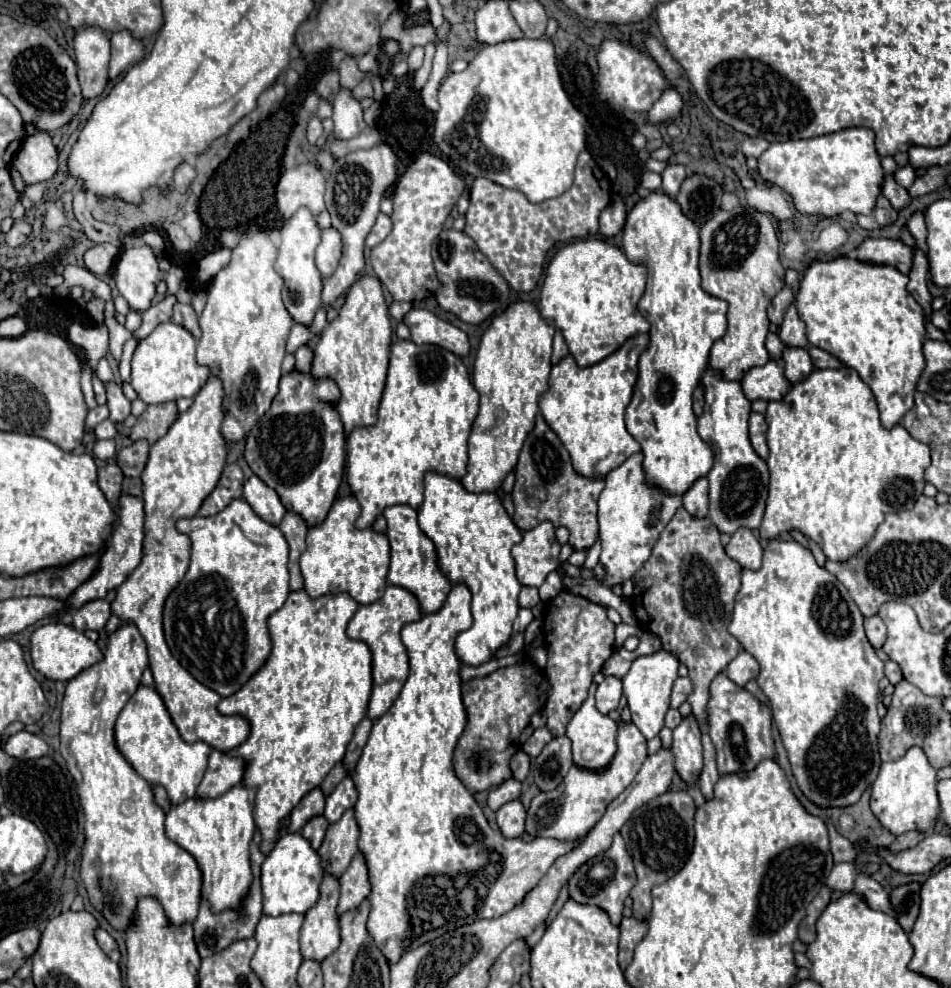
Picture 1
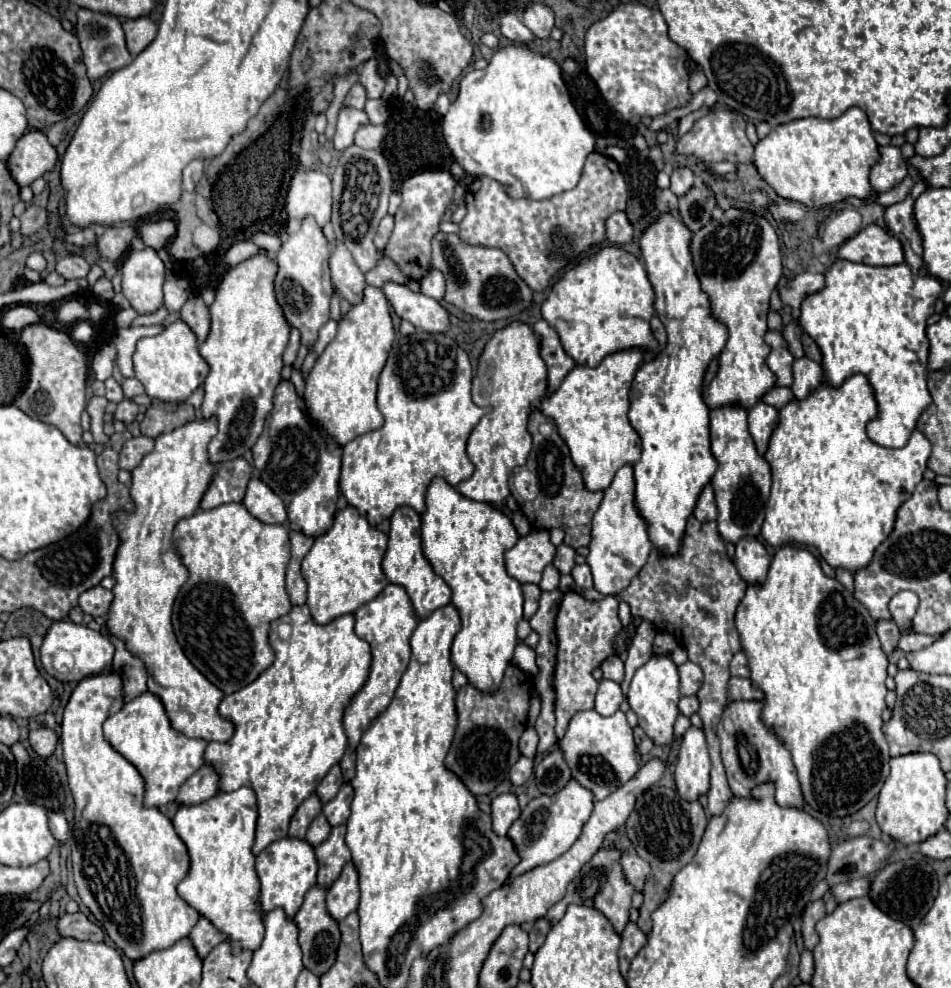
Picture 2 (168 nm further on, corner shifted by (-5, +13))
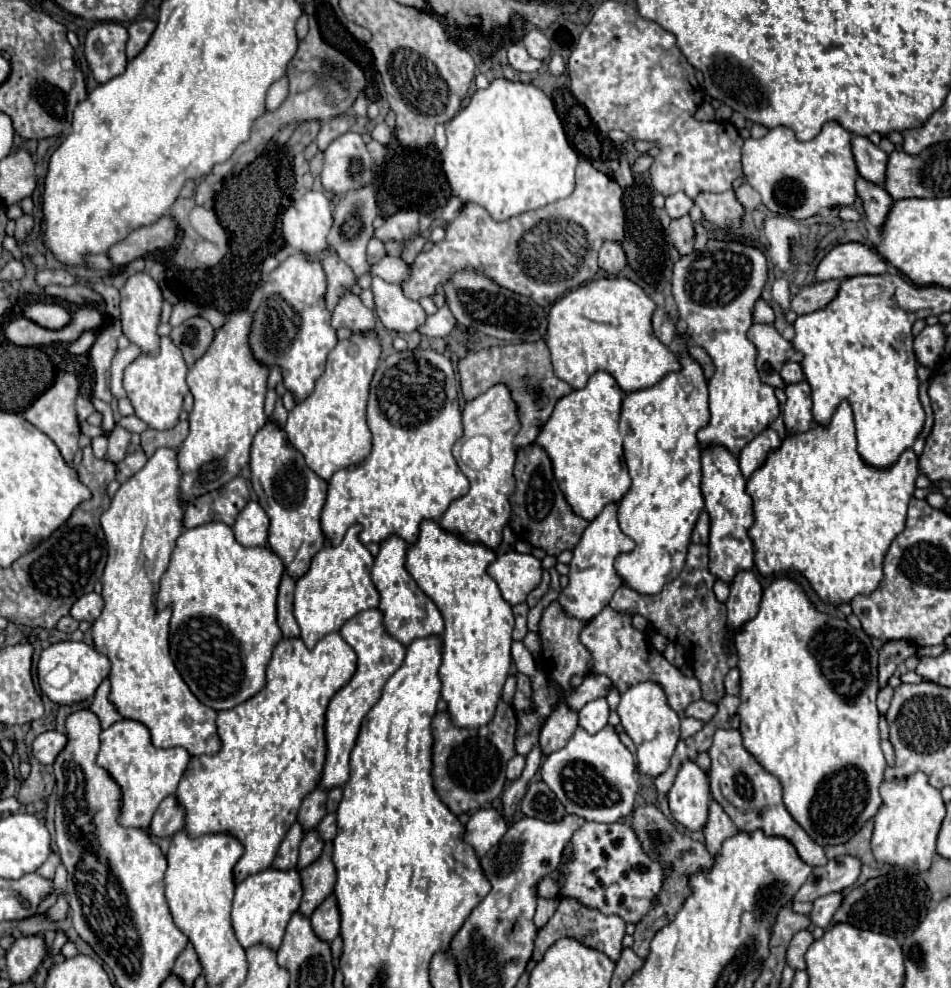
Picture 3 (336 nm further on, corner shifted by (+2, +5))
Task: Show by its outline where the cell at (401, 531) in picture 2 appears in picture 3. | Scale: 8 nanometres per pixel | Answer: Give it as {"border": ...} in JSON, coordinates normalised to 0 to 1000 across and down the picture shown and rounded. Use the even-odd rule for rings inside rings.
{"border":[[[409,543],[401,551],[401,557],[394,565],[390,587],[401,603],[399,617],[403,621],[403,634],[407,642],[413,644],[417,650],[422,650],[424,654],[430,654],[438,646],[466,642],[466,626],[460,613],[455,611],[455,607],[443,599],[443,595],[436,591],[432,581],[426,577],[426,559],[428,559],[428,551],[420,543]]]}

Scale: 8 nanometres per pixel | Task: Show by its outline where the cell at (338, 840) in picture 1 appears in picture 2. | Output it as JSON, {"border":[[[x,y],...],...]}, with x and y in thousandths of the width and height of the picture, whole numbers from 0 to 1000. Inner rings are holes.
{"border":[[[364,834],[351,836],[347,842],[347,848],[332,858],[336,897],[343,897],[343,899],[349,897],[349,893],[358,887],[362,874],[370,870],[370,864],[362,852],[362,844],[364,844]]]}

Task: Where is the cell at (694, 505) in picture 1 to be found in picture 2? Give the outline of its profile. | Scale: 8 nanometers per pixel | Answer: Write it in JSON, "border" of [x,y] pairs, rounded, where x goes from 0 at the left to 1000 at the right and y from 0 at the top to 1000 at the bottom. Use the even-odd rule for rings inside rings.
{"border":[[[747,488],[740,492],[740,496],[734,502],[734,508],[732,508],[732,514],[730,514],[730,522],[736,528],[753,526],[753,508],[751,508],[751,498],[749,498],[749,490]]]}

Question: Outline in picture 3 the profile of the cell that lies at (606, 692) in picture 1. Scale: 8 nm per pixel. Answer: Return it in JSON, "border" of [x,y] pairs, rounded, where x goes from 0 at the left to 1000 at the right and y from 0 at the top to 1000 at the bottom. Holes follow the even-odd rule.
{"border":[[[636,706],[621,709],[609,719],[609,735],[619,743],[628,743],[630,739],[634,739],[638,735],[638,727],[640,727],[640,715]]]}

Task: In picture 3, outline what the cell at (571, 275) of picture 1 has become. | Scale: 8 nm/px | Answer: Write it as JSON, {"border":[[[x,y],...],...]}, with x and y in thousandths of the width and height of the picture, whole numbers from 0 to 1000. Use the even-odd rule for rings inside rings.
{"border":[[[630,281],[598,294],[577,316],[575,350],[581,377],[603,395],[617,389],[626,377],[642,379],[655,397],[689,391],[697,381],[716,374],[714,362],[691,344],[685,332],[689,306],[664,283]]]}

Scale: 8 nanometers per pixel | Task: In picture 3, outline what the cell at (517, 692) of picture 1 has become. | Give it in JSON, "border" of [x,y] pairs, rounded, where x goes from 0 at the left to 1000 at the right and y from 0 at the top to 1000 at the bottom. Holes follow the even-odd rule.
{"border":[[[525,709],[521,727],[502,739],[478,737],[470,721],[455,727],[455,798],[464,812],[478,824],[504,820],[508,814],[518,812],[531,794],[531,775],[542,761],[542,735],[544,725],[537,713]]]}

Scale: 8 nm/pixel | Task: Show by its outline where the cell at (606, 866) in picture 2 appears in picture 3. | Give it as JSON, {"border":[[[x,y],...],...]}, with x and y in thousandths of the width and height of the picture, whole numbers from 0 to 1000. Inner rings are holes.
{"border":[[[592,909],[588,913],[588,919],[586,919],[584,927],[577,931],[577,935],[573,939],[567,941],[567,945],[563,949],[560,974],[569,974],[571,966],[575,964],[575,960],[581,957],[590,949],[605,949],[613,957],[630,962],[630,964],[638,966],[640,972],[649,974],[651,968],[653,968],[653,962],[655,962],[655,955],[653,955],[655,947],[657,947],[657,933],[653,933],[653,929],[638,927],[638,925],[628,925],[628,921],[619,921],[619,919],[611,917],[609,913],[603,913],[603,909]]]}

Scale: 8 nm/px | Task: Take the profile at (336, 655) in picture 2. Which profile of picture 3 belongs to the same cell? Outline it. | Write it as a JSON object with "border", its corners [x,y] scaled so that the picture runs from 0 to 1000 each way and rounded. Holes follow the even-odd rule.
{"border":[[[354,640],[344,642],[344,650],[333,650],[329,658],[321,656],[317,646],[298,646],[287,658],[279,696],[245,719],[232,719],[228,723],[232,759],[224,765],[203,765],[199,769],[186,798],[186,814],[195,820],[192,840],[201,848],[213,844],[243,844],[256,854],[258,862],[245,879],[247,895],[285,877],[295,850],[312,828],[319,808],[331,800],[342,773],[342,719],[348,704],[373,682],[373,676],[375,664]]]}

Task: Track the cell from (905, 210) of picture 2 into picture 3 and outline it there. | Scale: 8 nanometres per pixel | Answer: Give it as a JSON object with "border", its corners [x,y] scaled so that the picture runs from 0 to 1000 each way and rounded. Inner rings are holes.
{"border":[[[905,178],[901,180],[899,190],[901,190],[901,198],[905,200],[912,223],[920,231],[926,231],[933,217],[935,217],[935,209],[939,206],[939,202],[935,200],[935,196],[931,196],[928,188],[922,188],[922,186],[905,180]]]}

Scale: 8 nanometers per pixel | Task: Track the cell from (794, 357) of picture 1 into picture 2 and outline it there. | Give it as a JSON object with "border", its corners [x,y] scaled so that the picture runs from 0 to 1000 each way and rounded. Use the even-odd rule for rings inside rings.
{"border":[[[854,362],[835,364],[835,389],[833,397],[837,403],[848,403],[864,387],[864,370]]]}

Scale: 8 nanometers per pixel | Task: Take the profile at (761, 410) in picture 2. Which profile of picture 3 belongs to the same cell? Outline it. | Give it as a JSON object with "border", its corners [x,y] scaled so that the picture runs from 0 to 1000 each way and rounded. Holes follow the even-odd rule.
{"border":[[[807,433],[804,437],[800,437],[792,447],[788,447],[781,455],[779,455],[779,462],[777,462],[777,472],[779,472],[779,480],[783,484],[788,484],[794,476],[798,476],[807,462],[817,455],[821,451],[821,445],[817,441],[815,435]]]}

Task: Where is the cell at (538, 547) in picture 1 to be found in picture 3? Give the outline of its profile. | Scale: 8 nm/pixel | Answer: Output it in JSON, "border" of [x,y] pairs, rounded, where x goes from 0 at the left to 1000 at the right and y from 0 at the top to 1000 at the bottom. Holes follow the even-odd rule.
{"border":[[[531,559],[514,571],[512,581],[523,589],[531,609],[537,613],[552,609],[554,601],[569,589],[569,569],[558,561]]]}

